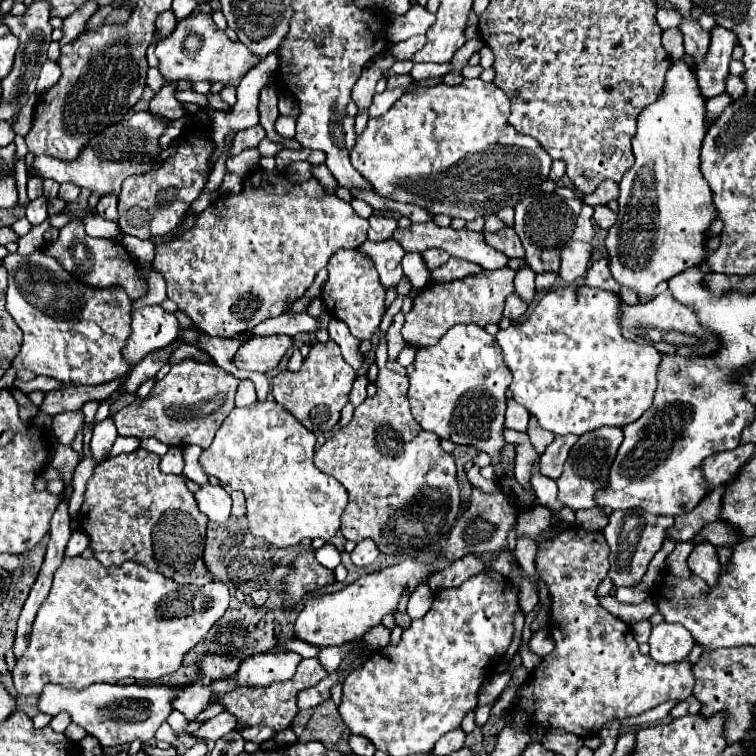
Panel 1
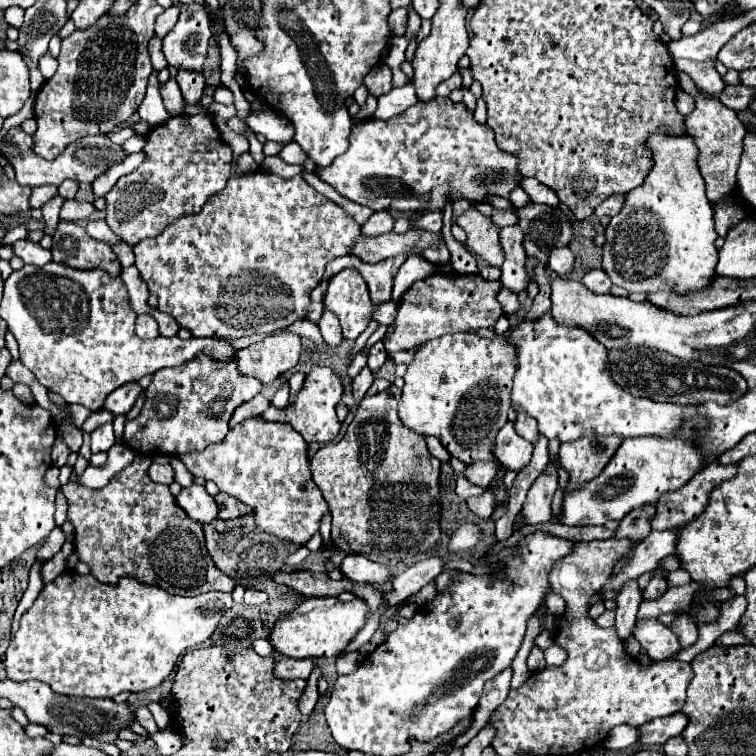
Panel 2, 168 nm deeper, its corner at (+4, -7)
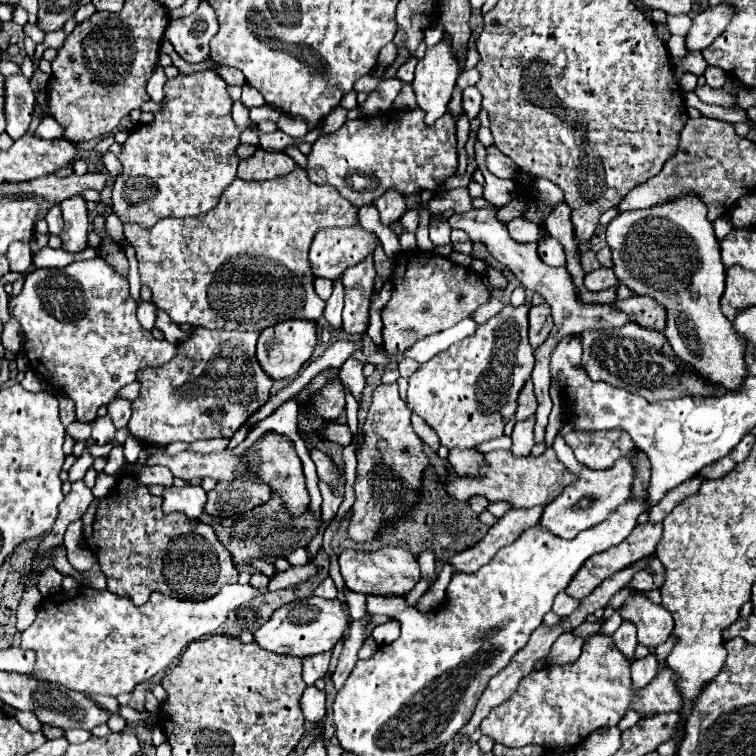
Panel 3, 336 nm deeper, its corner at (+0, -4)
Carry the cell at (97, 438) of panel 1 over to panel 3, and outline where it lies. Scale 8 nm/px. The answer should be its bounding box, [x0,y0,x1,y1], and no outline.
[92,415,116,445]

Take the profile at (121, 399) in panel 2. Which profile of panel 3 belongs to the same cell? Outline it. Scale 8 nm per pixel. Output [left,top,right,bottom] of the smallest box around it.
[108,397,132,429]

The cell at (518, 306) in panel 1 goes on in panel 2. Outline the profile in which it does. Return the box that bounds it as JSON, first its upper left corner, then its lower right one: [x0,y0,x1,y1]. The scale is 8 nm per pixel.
[498,288,518,314]

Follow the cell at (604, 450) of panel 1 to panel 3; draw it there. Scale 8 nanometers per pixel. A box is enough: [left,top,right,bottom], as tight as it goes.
[564,429,634,469]

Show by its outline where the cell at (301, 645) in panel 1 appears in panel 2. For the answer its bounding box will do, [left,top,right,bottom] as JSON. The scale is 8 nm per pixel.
[252,638,276,656]

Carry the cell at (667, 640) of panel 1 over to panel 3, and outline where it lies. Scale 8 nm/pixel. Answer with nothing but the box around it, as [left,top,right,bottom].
[622,593,674,649]

